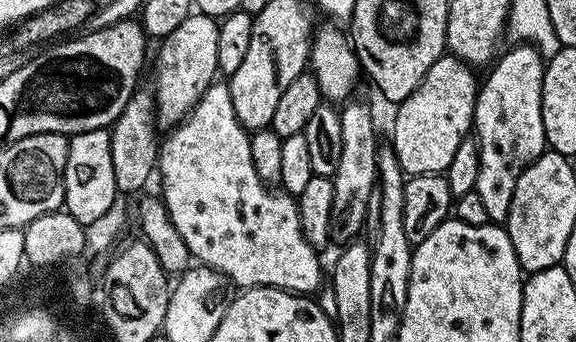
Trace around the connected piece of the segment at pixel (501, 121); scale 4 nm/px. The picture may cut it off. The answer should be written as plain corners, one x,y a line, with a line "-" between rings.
516,43
511,48
509,53
501,52
495,58
494,64
487,70
488,78
485,81
483,78
476,94
474,136
480,142
480,166
474,191
481,197
488,220
492,223
507,222
510,203
514,199
514,187
518,187
522,171
526,171
526,167
533,165
546,151
542,123
542,85
546,58
532,44

